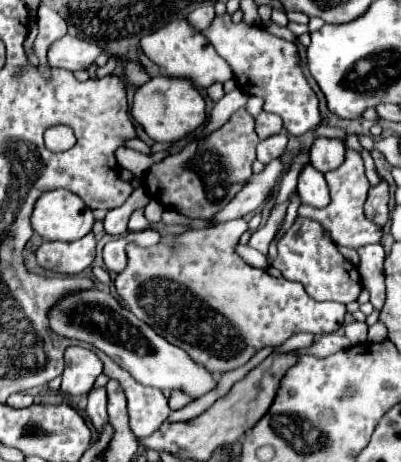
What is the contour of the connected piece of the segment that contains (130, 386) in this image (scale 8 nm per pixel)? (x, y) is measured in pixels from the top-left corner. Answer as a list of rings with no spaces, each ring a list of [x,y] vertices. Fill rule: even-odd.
[[[92,346],[96,355],[104,363],[104,373],[112,379],[118,379],[126,399],[128,399],[128,411],[130,411],[130,429],[134,437],[140,441],[144,437],[150,437],[170,415],[168,399],[162,395],[162,391],[154,387],[142,387],[136,383],[136,379],[122,369],[118,363],[108,359],[106,353]]]

